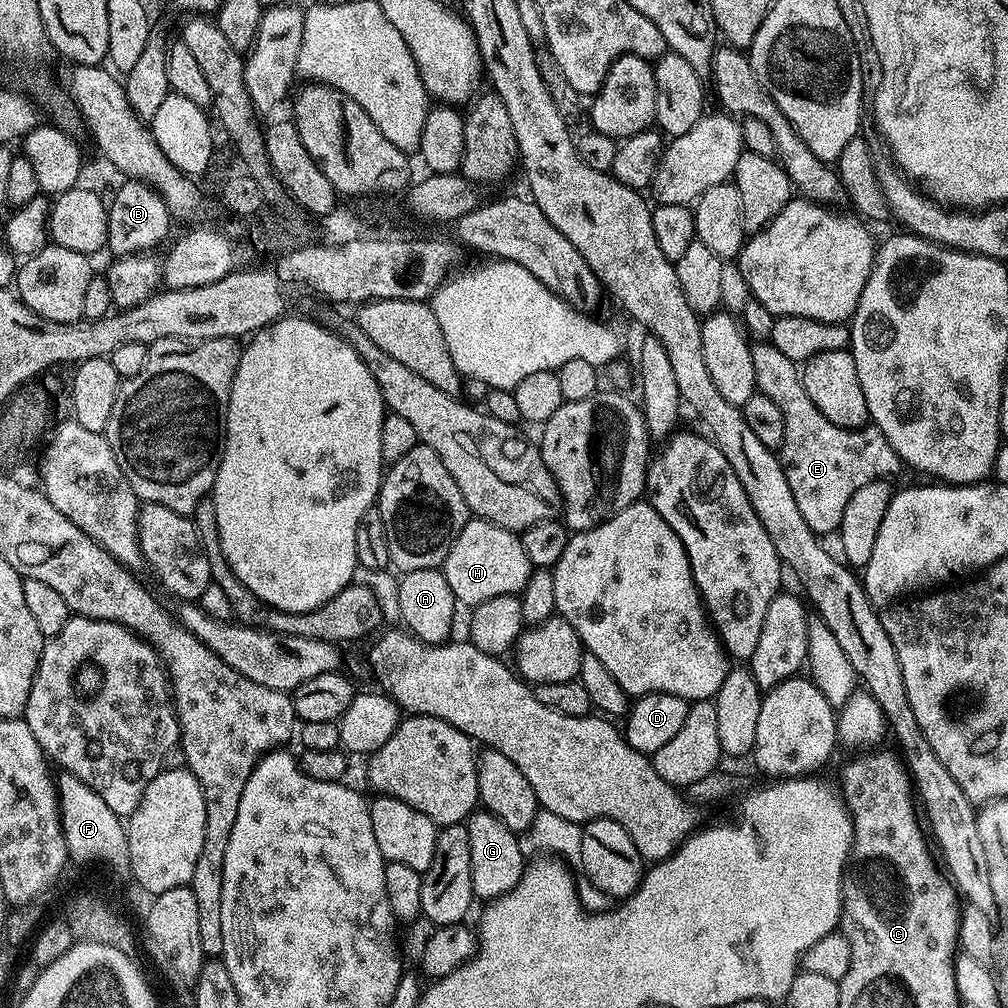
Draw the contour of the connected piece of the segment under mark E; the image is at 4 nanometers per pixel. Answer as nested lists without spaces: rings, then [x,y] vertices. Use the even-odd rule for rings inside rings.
[[[771,342],[753,343],[752,357],[758,391],[771,398],[778,410],[782,410],[782,418],[786,418],[786,438],[778,455],[786,482],[790,482],[790,494],[794,494],[794,502],[798,502],[798,511],[812,532],[835,533],[850,497],[866,486],[866,482],[892,478],[902,468],[900,456],[894,446],[886,442],[886,434],[874,426],[843,428],[830,422],[830,418],[810,402],[797,361],[786,358]]]

